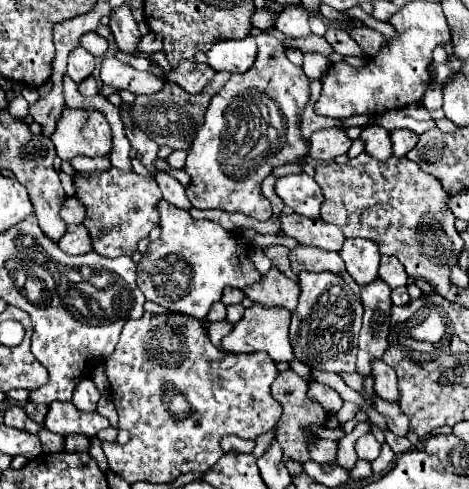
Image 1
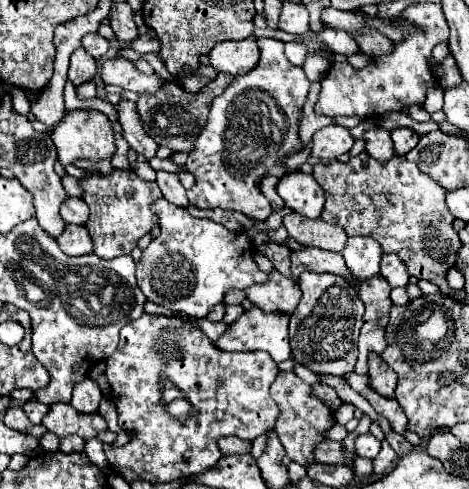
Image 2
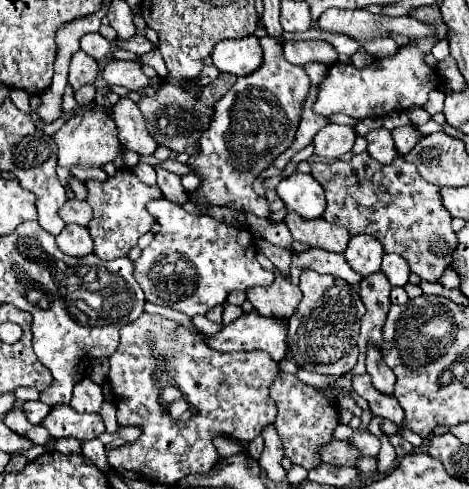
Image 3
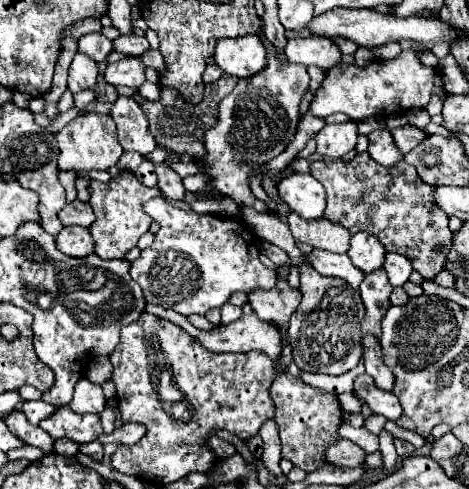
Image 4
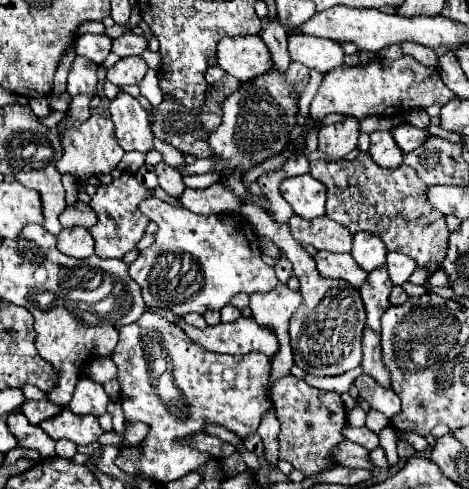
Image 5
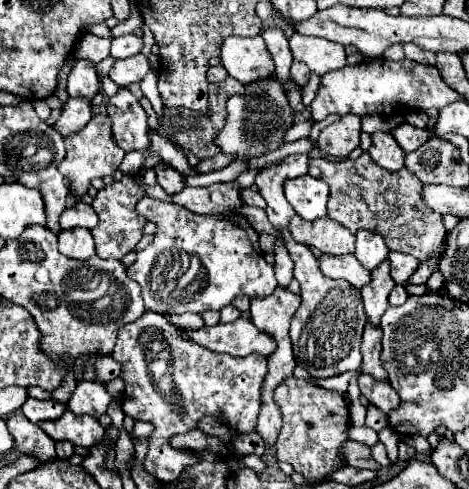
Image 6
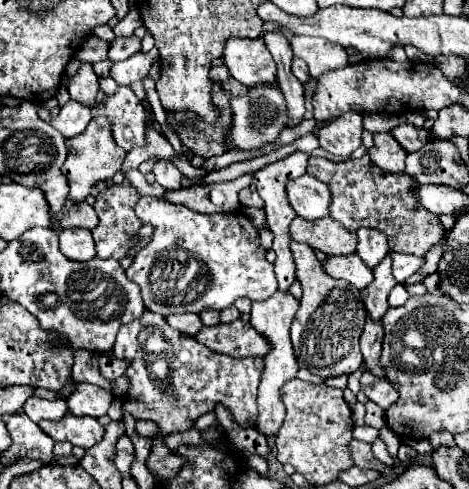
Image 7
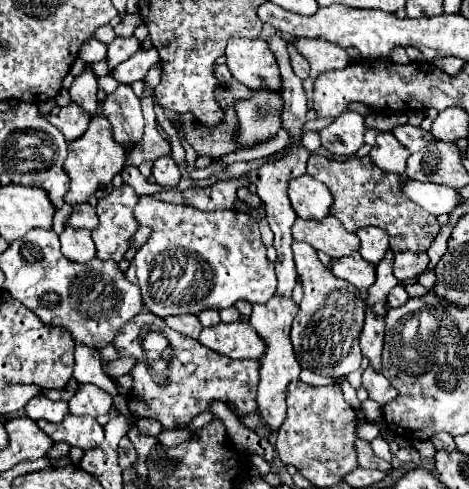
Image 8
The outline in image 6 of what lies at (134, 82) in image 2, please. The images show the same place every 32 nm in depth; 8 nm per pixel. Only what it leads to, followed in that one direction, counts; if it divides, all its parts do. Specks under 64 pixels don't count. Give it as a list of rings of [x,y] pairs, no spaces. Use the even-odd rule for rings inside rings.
[[[136,54],[126,60],[116,60],[108,76],[118,86],[128,86],[132,82],[140,82],[148,72],[150,72],[150,60],[144,54]]]

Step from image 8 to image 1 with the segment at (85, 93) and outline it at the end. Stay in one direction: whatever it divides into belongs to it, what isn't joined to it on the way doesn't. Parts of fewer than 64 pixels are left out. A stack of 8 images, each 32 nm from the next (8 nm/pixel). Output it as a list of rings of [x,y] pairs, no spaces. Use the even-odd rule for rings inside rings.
[[[78,46],[76,50],[72,50],[70,58],[68,58],[68,76],[76,84],[80,84],[92,72],[94,72],[94,56],[88,50],[84,50],[82,46]]]

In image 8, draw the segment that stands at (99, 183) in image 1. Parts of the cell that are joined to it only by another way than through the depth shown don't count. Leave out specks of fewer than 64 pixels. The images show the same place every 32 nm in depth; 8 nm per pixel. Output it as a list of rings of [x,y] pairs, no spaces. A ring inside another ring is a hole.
[[[126,184],[112,188],[106,198],[100,198],[96,208],[100,224],[92,230],[96,256],[100,260],[120,262],[124,258],[128,240],[138,230],[138,224],[134,220],[134,206],[138,198],[140,196]]]

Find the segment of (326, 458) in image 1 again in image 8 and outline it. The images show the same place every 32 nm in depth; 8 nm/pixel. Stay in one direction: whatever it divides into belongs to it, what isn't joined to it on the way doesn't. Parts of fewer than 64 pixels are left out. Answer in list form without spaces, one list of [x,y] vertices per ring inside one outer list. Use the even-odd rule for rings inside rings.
[[[356,440],[356,450],[358,450],[360,466],[364,466],[364,468],[380,468],[380,470],[390,470],[392,468],[386,460],[380,460],[380,458],[374,456],[374,452],[370,448],[370,442]]]

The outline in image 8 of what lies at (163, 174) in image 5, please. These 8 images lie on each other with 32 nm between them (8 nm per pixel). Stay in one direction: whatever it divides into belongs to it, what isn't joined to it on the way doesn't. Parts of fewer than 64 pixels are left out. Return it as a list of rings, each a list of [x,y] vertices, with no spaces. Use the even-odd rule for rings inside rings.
[[[162,156],[152,166],[152,176],[160,186],[176,186],[180,182],[180,170],[172,156]]]

